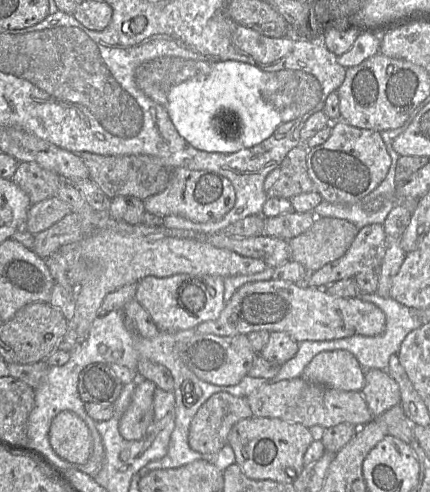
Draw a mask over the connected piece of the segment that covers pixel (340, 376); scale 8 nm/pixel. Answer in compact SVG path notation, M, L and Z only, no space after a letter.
M332 350L317 354L304 369L302 378L337 390L361 392L365 371L351 352Z

